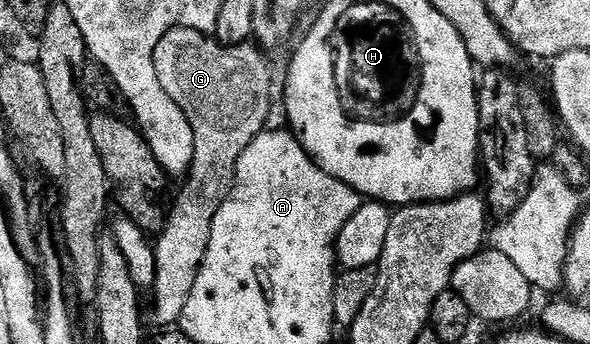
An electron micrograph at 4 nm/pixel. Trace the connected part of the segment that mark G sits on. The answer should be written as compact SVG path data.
M189 27L170 29L162 37L162 41L158 41L158 49L154 49L154 73L158 73L158 85L162 85L162 89L166 89L166 97L170 97L170 101L174 101L174 105L178 105L178 109L182 109L186 121L190 121L190 129L194 129L194 157L192 158L192 168L189 169L186 176L188 184L185 185L184 192L177 197L176 204L173 207L171 204L164 221L164 229L160 232L154 243L156 249L156 280L150 289L150 295L152 295L152 315L158 322L168 323L164 325L179 324L182 309L186 309L186 301L190 301L190 293L194 289L194 281L198 281L200 266L206 257L206 249L210 245L210 229L214 225L214 217L218 217L218 209L222 209L226 197L230 197L232 186L236 183L238 157L242 157L242 153L246 153L246 145L250 145L250 141L254 141L254 137L258 137L269 126L268 114L272 111L272 67L268 64L267 57L259 50L263 51L252 41L247 43L221 43L219 39L211 34L195 31Z

